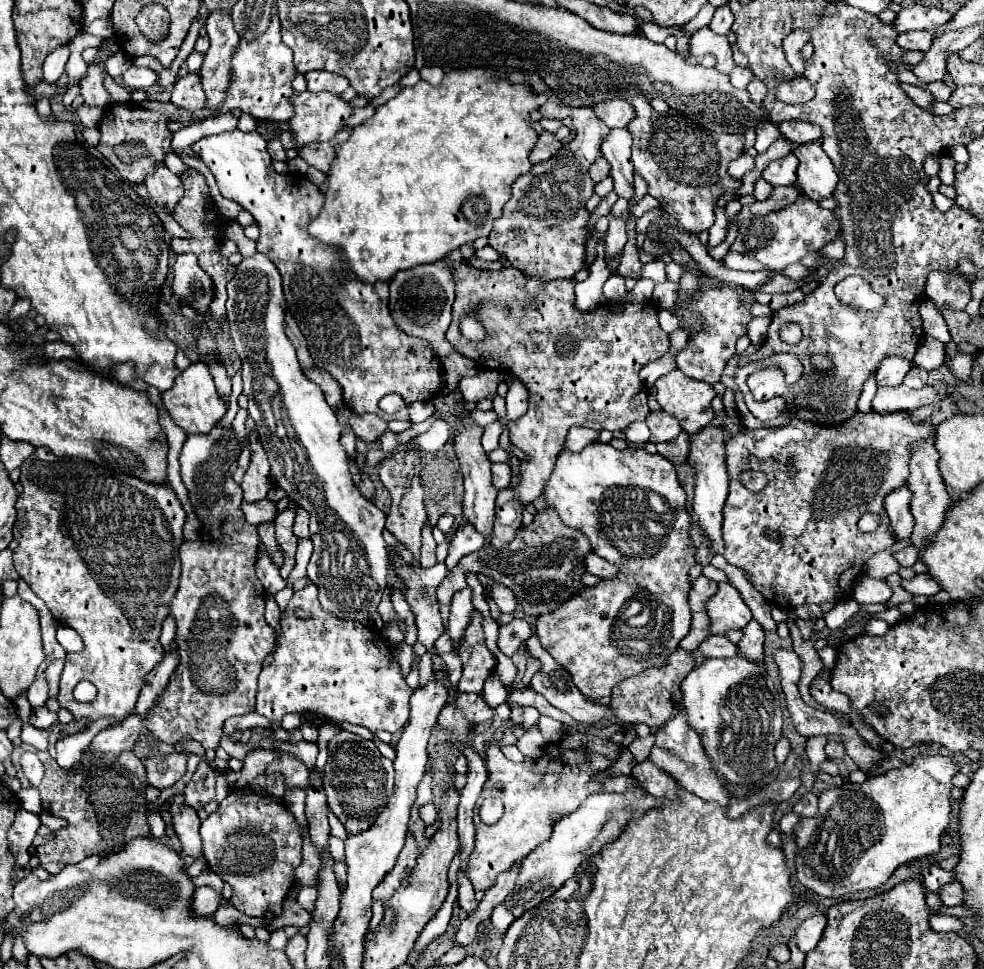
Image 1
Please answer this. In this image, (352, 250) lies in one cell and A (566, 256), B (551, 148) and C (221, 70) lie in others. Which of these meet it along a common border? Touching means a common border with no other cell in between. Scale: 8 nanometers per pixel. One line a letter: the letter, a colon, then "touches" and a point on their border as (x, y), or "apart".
A: touches (509, 200)
B: touches (530, 150)
C: apart

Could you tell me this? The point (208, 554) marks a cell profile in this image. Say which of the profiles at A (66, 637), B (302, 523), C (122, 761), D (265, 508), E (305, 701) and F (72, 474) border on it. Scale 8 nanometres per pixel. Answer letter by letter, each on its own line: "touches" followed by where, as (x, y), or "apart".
A: apart
B: apart
C: touches (108, 753)
D: touches (246, 515)
E: touches (257, 688)
F: touches (178, 579)

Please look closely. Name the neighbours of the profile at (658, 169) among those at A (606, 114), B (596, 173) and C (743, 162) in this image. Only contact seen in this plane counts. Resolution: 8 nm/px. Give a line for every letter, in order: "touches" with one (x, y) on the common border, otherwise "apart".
A: touches (634, 113)
B: apart
C: touches (729, 164)

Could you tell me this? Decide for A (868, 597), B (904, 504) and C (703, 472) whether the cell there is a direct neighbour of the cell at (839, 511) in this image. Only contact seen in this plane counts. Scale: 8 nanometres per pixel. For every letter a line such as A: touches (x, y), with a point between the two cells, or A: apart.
A: touches (854, 584)
B: touches (887, 512)
C: touches (726, 495)

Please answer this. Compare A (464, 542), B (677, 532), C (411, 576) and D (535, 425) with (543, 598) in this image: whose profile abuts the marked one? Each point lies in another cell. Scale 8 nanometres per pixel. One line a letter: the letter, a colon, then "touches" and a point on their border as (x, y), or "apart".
A: touches (467, 554)
B: touches (570, 527)
C: touches (439, 584)
D: touches (507, 542)

